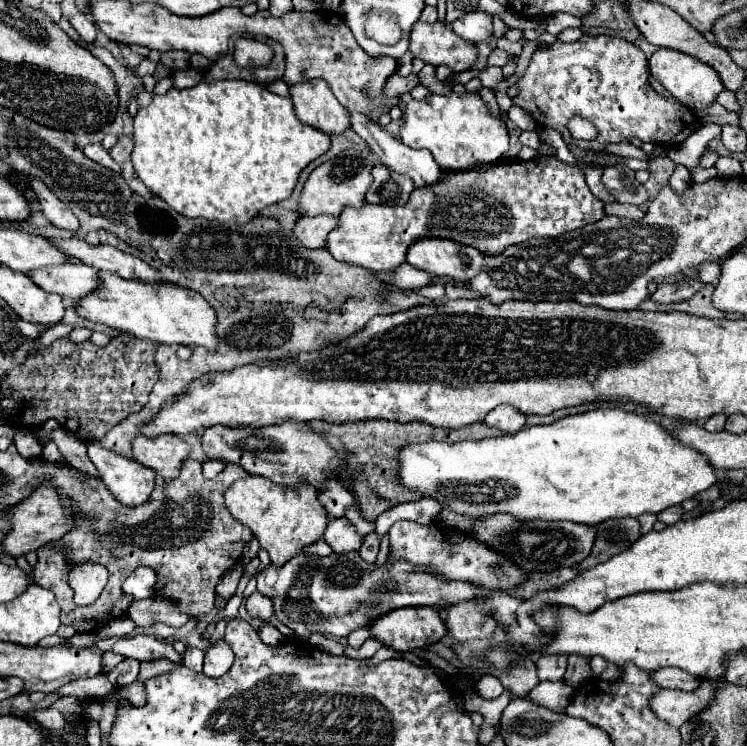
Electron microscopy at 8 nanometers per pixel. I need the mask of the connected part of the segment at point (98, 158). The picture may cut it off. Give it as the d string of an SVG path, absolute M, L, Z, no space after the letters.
M90 144L90 146L86 146L86 148L84 148L84 154L86 154L90 160L102 164L104 168L110 168L110 170L114 170L114 172L120 172L120 166L110 158L108 150L104 150L100 144Z

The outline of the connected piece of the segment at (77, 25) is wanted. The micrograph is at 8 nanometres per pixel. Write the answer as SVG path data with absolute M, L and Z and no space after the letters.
M86 14L72 16L70 18L70 24L74 26L74 30L82 36L82 40L86 44L94 44L94 40L96 40L96 26L94 26L94 22Z

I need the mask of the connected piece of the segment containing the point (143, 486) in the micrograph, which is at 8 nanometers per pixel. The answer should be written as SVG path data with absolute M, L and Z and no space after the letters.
M94 440L88 442L88 456L96 470L100 472L106 488L120 500L124 506L140 506L150 498L154 486L154 474L150 468L144 468L136 460L128 460L114 452L100 448Z

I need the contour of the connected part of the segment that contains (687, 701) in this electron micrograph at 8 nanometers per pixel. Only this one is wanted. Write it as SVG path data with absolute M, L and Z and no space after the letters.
M702 680L700 688L696 688L694 692L660 688L652 696L650 708L656 714L656 718L674 728L680 728L688 718L692 718L696 712L700 712L700 708L704 708L710 702L716 688L718 684L710 680Z

